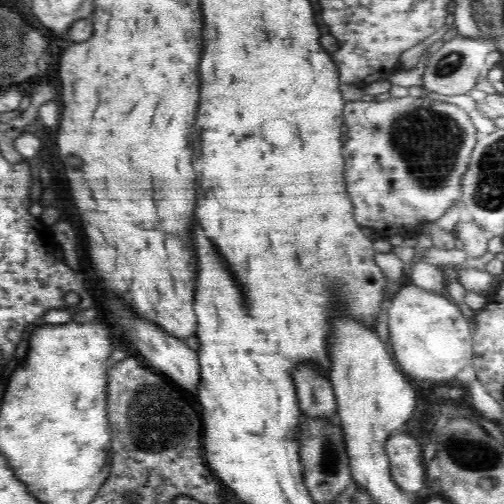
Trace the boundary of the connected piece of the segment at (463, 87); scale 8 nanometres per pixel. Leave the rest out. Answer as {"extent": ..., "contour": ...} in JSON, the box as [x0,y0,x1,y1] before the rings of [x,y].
{"extent":[422,35,499,96],"contour":[[[457,35],[436,51],[429,58],[425,71],[422,76],[422,84],[428,91],[434,91],[438,94],[456,96],[469,93],[471,88],[476,85],[478,74],[485,67],[488,55],[499,45],[496,39],[489,36],[481,36],[481,40],[470,39]]]}

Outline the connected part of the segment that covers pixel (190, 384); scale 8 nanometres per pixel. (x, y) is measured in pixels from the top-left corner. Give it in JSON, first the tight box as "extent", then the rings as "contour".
{"extent":[121,320,200,400],"contour":[[[121,320],[122,326],[128,328],[128,337],[132,344],[136,344],[147,367],[167,376],[172,383],[178,385],[185,394],[197,400],[197,391],[200,385],[200,363],[196,351],[190,349],[182,338],[170,336],[166,330],[162,330],[154,322],[144,322],[144,320]]]}

